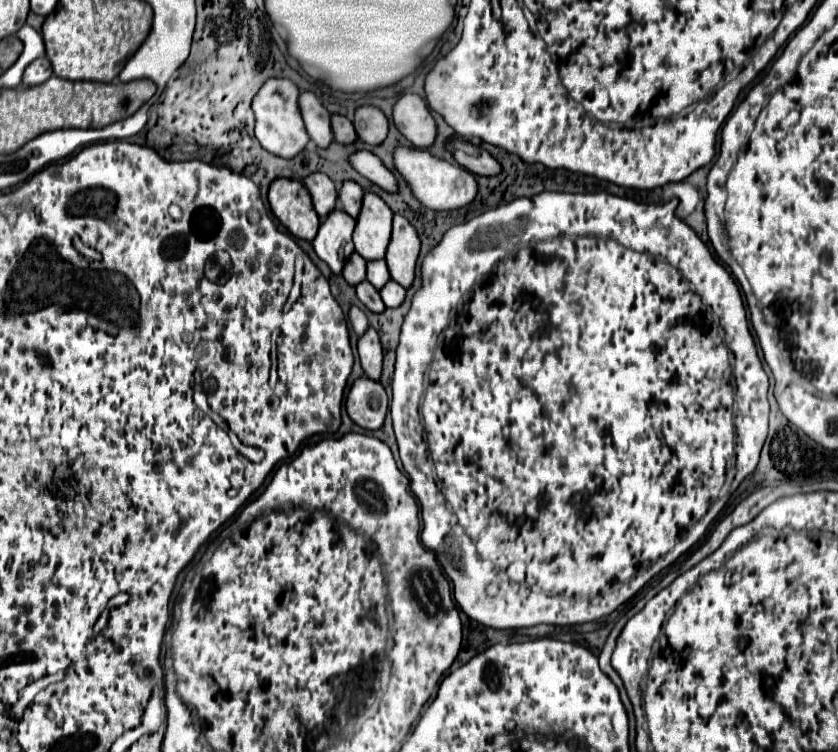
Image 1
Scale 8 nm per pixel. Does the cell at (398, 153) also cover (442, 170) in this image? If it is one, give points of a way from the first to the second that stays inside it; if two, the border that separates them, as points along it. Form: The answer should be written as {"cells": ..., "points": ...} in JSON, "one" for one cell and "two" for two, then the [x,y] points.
{"cells":"one","points":[[420,160]]}

